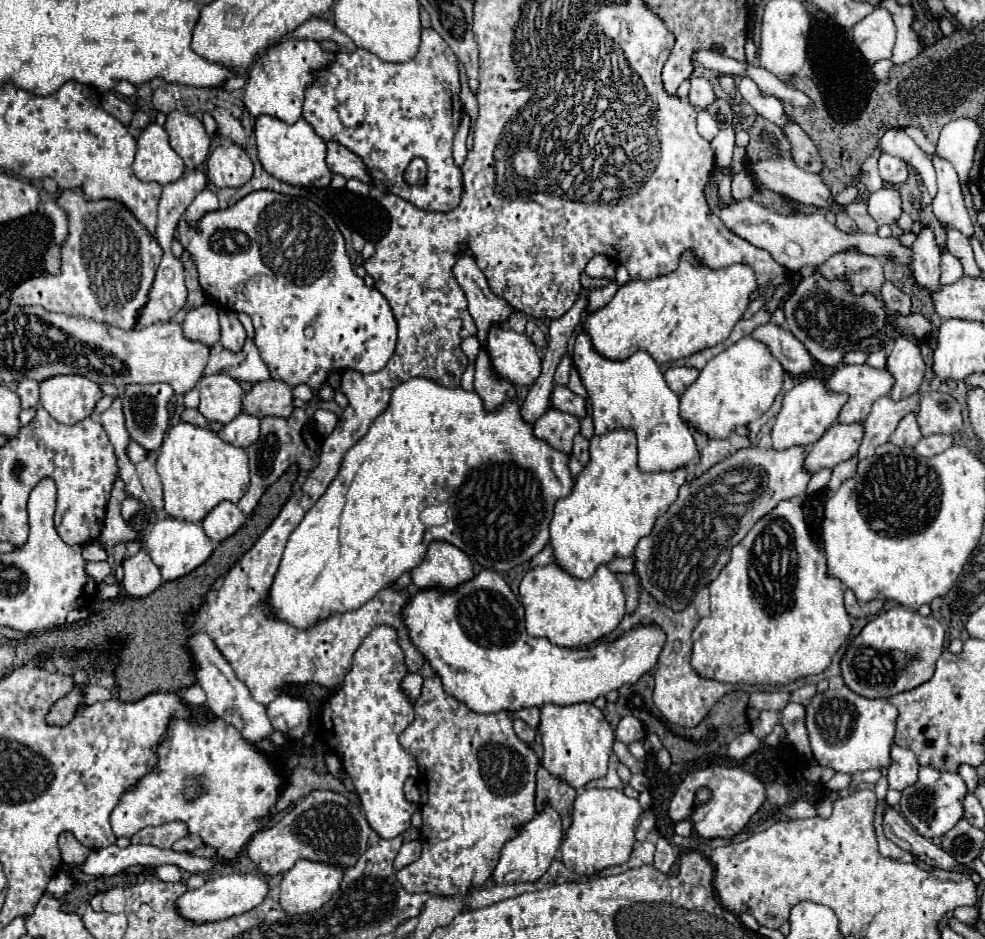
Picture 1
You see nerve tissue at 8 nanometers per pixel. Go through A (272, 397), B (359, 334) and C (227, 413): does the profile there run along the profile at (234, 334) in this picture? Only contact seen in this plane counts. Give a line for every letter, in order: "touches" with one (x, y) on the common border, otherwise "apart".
A: apart
B: touches (228, 310)
C: apart

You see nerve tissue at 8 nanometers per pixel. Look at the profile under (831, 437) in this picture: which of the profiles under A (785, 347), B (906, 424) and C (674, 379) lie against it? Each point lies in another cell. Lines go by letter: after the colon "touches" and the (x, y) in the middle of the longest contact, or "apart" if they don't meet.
A: apart
B: apart
C: apart

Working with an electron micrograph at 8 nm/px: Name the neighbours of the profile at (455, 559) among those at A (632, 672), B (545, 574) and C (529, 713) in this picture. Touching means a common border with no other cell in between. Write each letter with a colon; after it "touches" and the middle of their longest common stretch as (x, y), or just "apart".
A: touches (446, 587)
B: apart
C: apart

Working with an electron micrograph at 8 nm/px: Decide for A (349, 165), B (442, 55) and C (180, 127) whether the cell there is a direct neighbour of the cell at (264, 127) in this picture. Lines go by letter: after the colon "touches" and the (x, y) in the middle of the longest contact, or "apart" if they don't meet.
A: touches (325, 159)
B: touches (313, 129)
C: apart

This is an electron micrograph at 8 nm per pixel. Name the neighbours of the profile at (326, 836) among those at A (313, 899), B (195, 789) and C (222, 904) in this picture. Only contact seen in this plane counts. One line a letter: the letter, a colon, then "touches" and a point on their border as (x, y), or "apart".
A: touches (314, 860)
B: touches (253, 836)
C: touches (262, 873)

